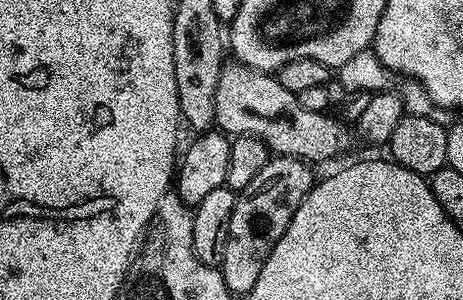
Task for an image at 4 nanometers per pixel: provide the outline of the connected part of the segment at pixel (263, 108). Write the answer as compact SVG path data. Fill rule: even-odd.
M238 62L224 63L215 95L215 124L228 137L256 136L258 140L267 143L268 149L275 156L292 156L298 160L306 160L312 166L318 166L322 160L331 160L338 152L345 151L351 144L351 136L353 140L352 129L348 125L347 129L337 117L331 115L327 112L305 110L298 95L285 90L285 86L281 86L281 82L274 75L258 72L257 69Z

